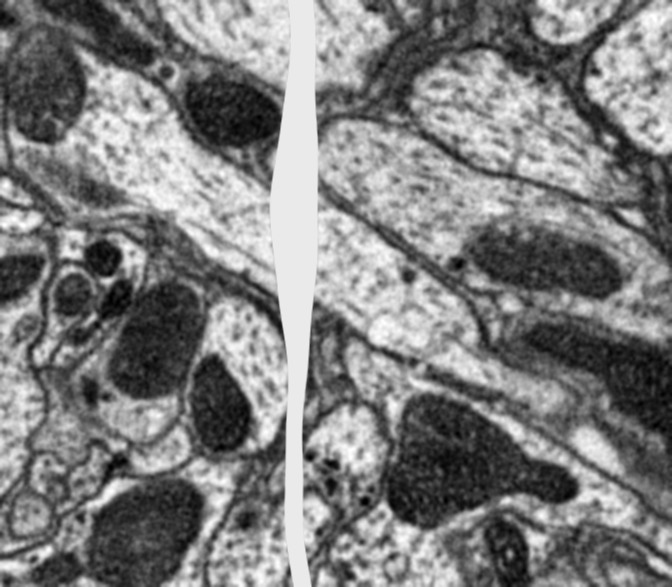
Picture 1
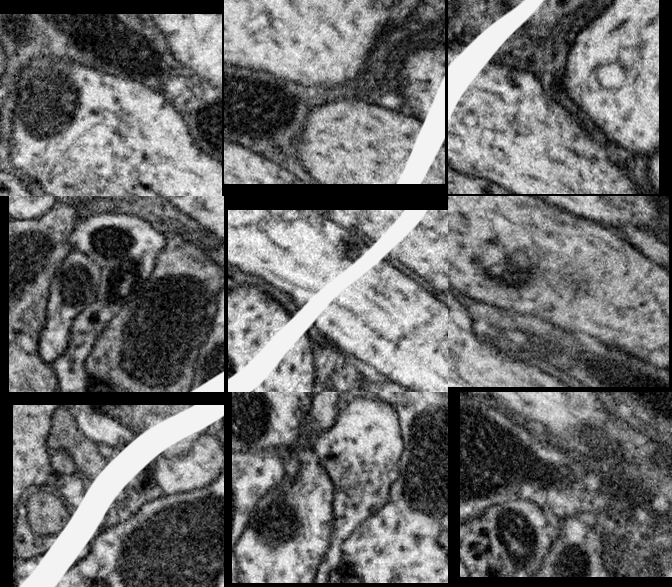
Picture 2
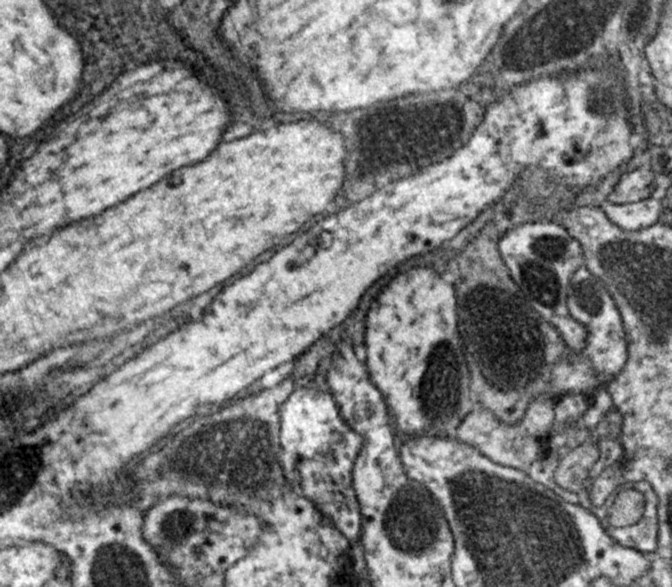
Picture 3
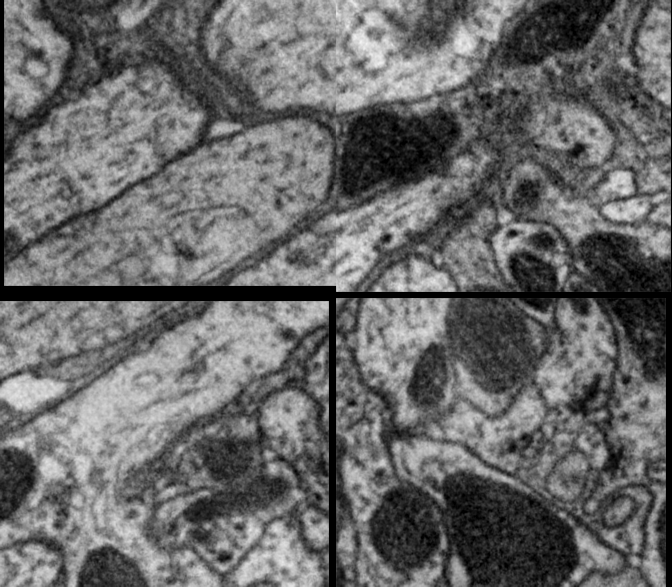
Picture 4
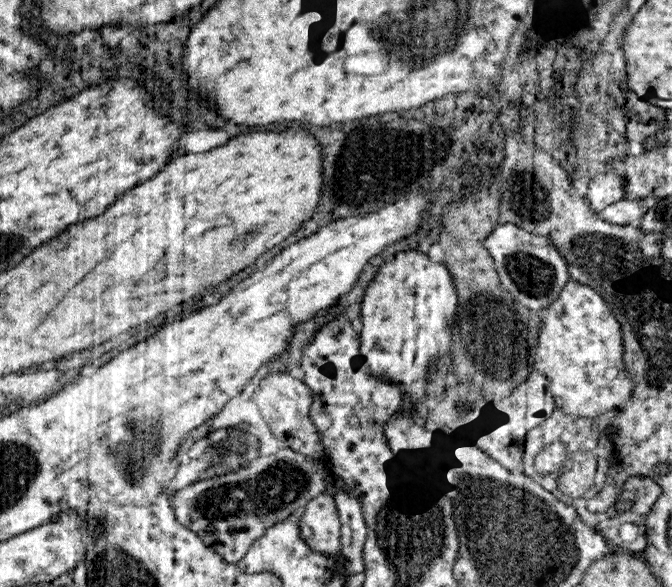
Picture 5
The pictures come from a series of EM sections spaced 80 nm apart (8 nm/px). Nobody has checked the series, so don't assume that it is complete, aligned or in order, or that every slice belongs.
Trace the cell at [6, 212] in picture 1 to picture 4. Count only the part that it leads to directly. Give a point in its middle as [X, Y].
[635, 210]

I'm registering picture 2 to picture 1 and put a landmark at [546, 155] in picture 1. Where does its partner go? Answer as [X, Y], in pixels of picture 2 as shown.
[518, 163]

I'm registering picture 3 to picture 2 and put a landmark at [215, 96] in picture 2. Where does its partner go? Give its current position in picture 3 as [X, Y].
[449, 87]

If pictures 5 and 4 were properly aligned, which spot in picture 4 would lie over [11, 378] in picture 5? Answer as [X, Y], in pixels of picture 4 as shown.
[4, 385]

